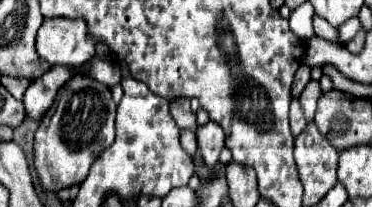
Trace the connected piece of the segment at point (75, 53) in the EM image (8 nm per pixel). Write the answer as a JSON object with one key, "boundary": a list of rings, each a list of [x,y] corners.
{"boundary":[[[45,19],[37,33],[37,53],[49,65],[85,65],[95,51],[85,31],[83,19]]]}

